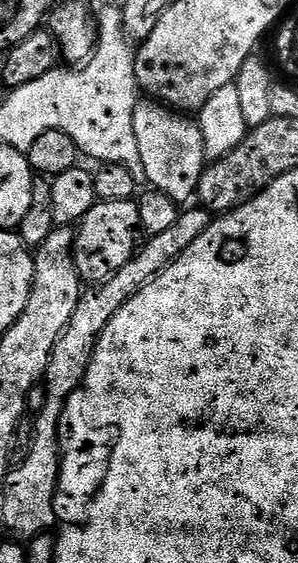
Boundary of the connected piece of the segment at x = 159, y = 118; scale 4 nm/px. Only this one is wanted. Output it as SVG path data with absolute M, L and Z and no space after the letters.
M140 100L135 103L133 112L133 132L137 132L137 148L141 152L141 164L145 164L147 182L170 198L194 199L205 165L198 121L186 113L164 106L158 100Z

